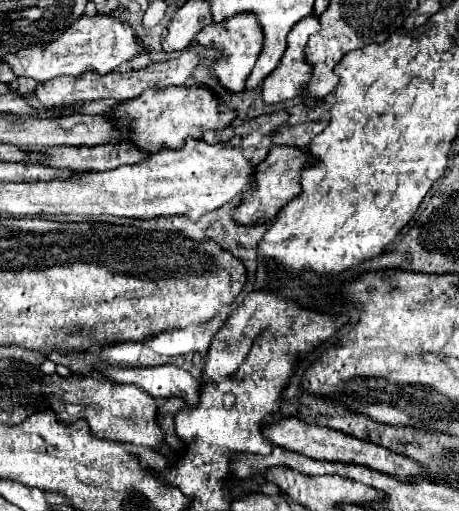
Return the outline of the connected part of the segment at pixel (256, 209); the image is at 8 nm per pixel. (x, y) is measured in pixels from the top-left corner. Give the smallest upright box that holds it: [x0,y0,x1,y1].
[232,146,312,224]

